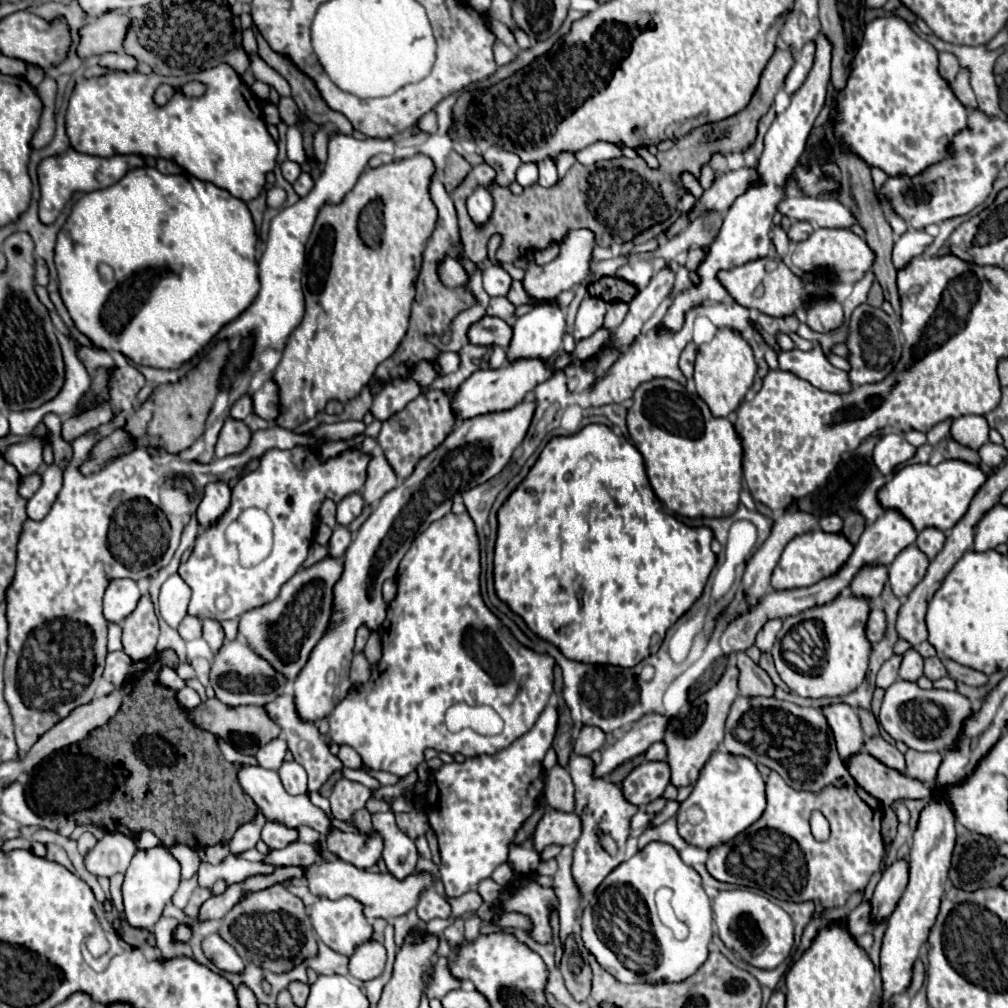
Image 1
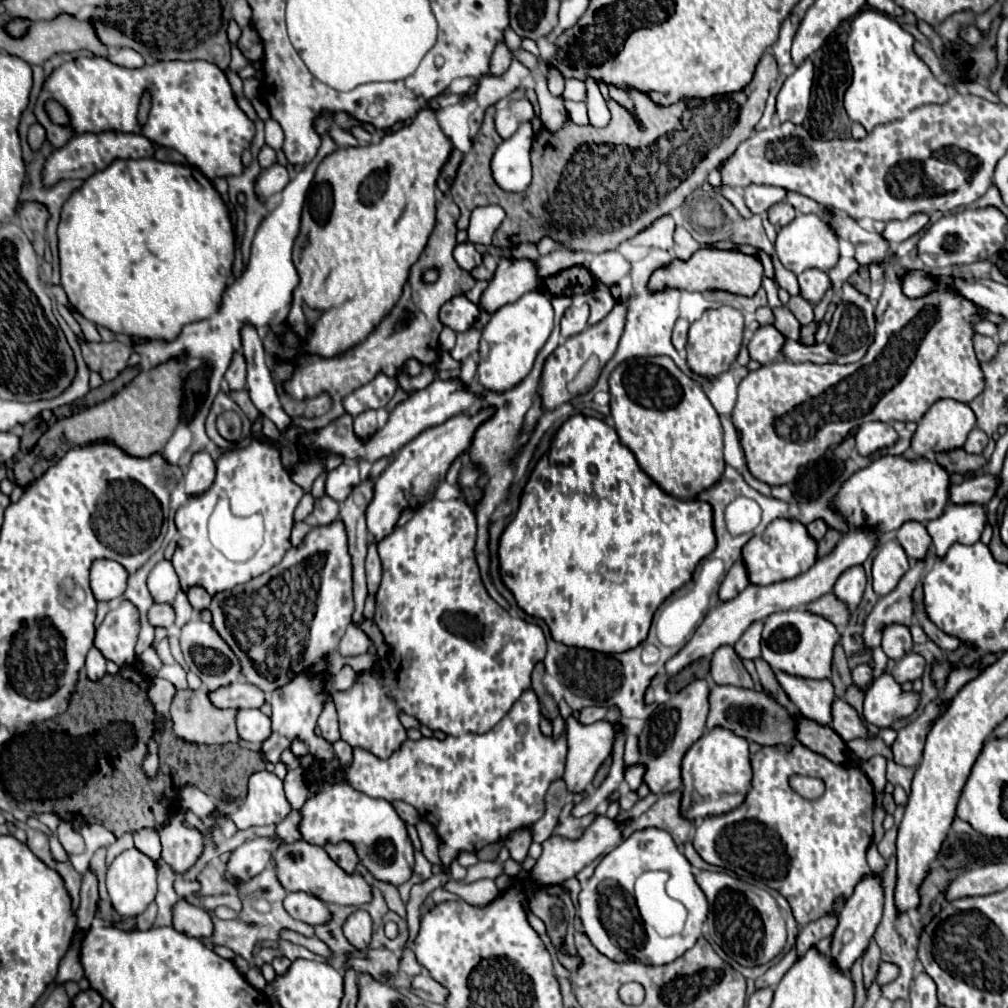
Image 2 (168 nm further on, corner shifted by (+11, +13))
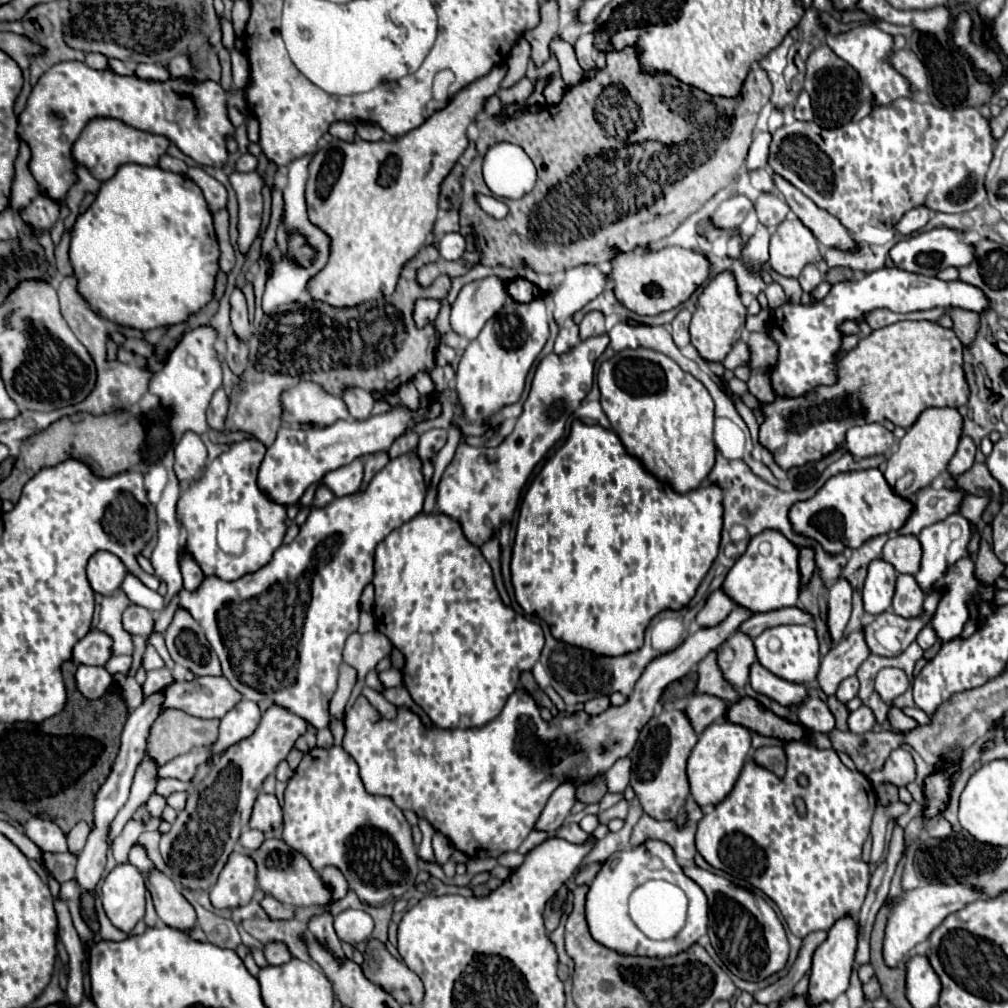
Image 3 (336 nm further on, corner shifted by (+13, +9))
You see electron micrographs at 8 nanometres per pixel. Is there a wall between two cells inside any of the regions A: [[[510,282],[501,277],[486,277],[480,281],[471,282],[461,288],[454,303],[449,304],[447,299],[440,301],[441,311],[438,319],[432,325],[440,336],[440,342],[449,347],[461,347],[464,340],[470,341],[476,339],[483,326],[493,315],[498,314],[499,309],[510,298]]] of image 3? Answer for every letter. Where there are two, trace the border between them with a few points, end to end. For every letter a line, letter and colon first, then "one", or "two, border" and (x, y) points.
A: two, border (450, 304), (450, 326), (464, 339)

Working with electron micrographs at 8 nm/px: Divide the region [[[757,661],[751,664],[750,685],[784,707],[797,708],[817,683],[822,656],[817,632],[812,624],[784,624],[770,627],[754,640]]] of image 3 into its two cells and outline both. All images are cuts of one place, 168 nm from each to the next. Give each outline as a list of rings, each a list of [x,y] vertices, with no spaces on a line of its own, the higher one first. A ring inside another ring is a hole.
[[[784,624],[770,627],[754,640],[757,662],[781,679],[815,685],[822,656],[817,632],[812,624]]]
[[[757,661],[751,664],[749,683],[755,692],[769,697],[784,707],[797,708],[812,693],[811,685],[781,679]]]

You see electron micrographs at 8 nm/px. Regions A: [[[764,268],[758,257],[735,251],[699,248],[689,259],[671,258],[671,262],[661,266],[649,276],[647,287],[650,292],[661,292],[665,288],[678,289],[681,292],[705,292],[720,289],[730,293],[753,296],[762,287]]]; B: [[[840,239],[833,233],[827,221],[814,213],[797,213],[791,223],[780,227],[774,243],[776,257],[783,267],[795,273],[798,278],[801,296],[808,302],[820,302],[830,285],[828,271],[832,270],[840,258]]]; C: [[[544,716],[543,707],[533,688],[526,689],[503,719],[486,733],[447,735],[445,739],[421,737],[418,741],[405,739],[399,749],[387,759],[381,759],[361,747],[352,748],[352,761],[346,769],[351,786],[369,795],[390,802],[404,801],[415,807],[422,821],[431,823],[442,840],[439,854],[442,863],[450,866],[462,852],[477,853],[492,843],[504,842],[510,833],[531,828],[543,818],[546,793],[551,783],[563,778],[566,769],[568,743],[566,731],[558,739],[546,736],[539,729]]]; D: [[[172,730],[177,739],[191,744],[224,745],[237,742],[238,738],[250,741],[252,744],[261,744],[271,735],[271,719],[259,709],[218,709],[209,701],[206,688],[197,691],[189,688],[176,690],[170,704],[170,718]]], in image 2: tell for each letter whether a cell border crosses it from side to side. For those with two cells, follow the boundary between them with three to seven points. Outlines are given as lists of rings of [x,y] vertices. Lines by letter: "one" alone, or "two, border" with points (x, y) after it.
A: one
B: two, border (827, 272), (809, 267), (796, 275)
C: one
D: two, border (236, 710), (235, 726), (238, 737)

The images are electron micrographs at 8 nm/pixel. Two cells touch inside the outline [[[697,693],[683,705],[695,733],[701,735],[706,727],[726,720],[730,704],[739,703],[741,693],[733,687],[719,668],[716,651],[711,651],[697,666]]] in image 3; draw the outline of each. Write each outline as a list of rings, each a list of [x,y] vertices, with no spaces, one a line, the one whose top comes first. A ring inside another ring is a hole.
[[[711,651],[697,666],[697,693],[715,695],[727,703],[736,704],[742,699],[741,693],[733,687],[719,668],[716,651]]]
[[[695,693],[686,702],[688,701],[689,705],[685,704],[683,708],[698,736],[706,730],[706,727],[727,718],[727,710],[730,707],[727,700],[715,697],[715,695],[707,695],[707,693]]]

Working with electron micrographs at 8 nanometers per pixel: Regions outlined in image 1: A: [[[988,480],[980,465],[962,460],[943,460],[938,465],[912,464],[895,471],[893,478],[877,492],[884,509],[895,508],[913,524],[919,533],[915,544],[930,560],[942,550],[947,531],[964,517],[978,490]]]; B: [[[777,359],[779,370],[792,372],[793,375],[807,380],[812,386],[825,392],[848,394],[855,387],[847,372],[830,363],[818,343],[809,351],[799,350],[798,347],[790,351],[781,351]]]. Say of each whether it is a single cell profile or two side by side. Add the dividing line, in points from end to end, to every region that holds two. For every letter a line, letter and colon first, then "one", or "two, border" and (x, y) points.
A: two, border (918, 532), (924, 527), (931, 526), (937, 527), (945, 534)
B: one

